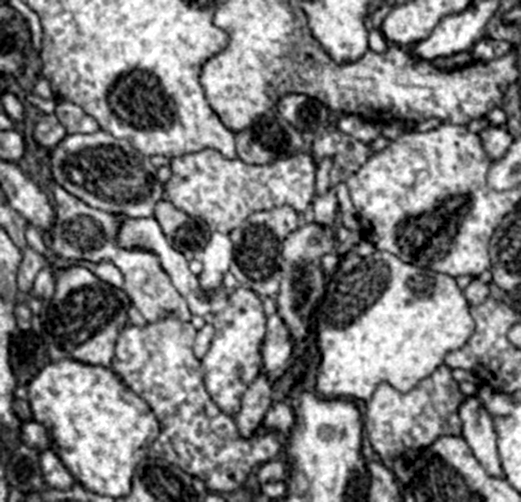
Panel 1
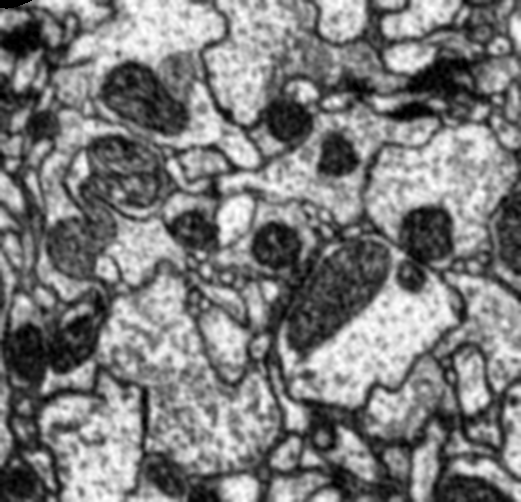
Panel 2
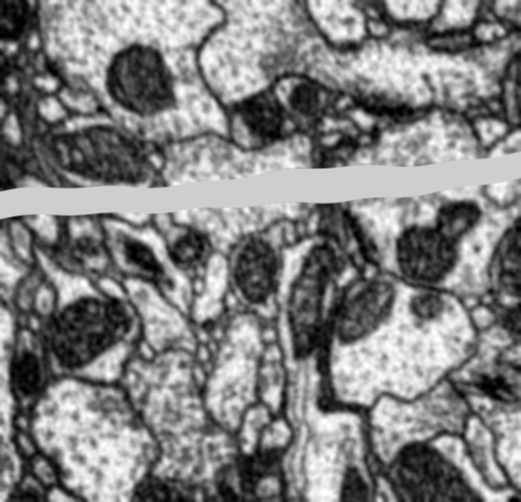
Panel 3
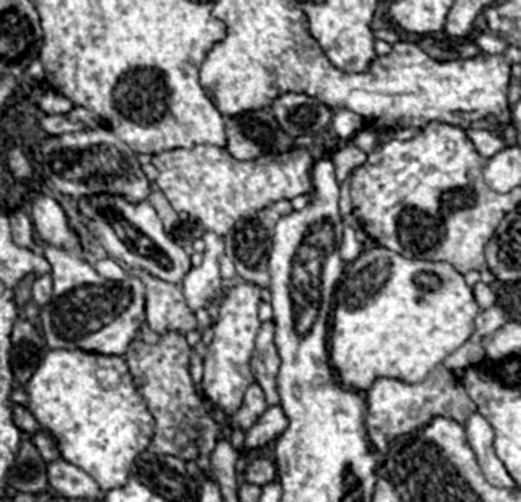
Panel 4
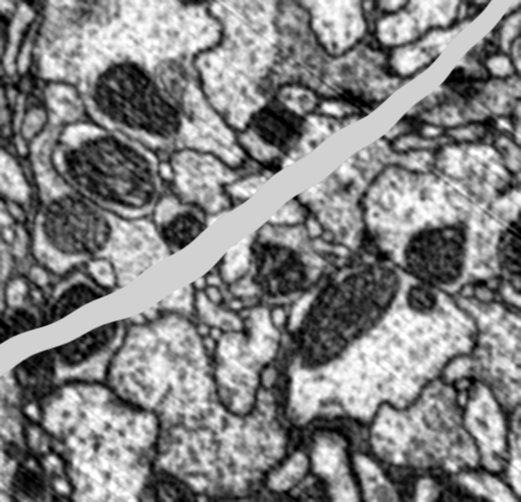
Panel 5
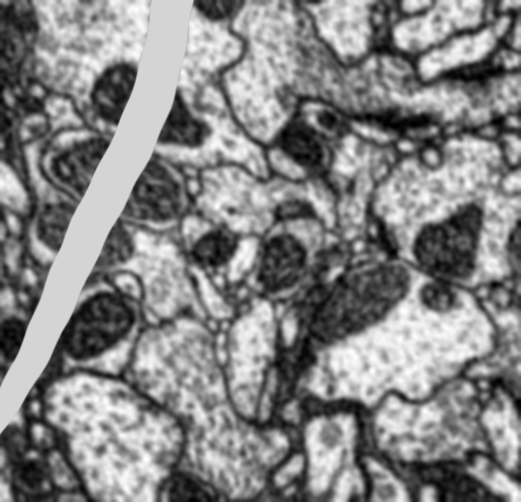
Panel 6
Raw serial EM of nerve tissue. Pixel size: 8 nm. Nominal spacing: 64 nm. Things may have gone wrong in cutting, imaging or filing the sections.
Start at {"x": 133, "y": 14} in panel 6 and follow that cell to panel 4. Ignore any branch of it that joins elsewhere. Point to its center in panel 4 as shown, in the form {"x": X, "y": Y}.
{"x": 126, "y": 39}

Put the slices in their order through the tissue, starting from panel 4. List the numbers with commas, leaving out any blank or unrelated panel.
4, 3, 1, 6, 5, 2

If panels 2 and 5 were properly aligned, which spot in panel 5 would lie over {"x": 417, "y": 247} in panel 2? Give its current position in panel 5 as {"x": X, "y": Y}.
{"x": 425, "y": 272}

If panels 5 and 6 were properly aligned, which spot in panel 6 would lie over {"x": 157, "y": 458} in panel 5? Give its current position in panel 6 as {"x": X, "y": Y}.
{"x": 180, "y": 461}

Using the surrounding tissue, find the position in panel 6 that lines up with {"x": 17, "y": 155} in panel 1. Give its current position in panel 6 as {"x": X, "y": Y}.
{"x": 5, "y": 150}

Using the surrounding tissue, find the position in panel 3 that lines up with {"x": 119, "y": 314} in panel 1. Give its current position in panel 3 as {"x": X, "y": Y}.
{"x": 121, "y": 335}

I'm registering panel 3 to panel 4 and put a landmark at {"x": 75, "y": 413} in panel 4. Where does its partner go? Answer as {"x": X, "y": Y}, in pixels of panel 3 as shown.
{"x": 78, "y": 440}

